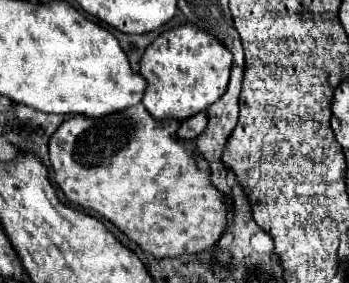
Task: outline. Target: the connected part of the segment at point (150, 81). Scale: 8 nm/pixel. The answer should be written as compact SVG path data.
M180 24L162 32L142 54L140 74L146 80L142 104L158 120L184 120L214 104L226 90L232 68L232 54L212 34L194 26Z

